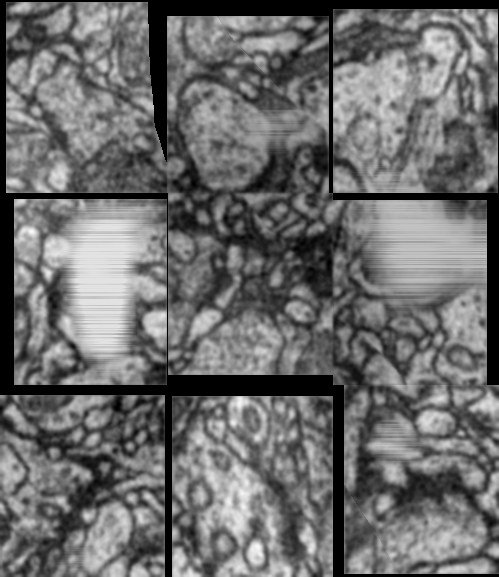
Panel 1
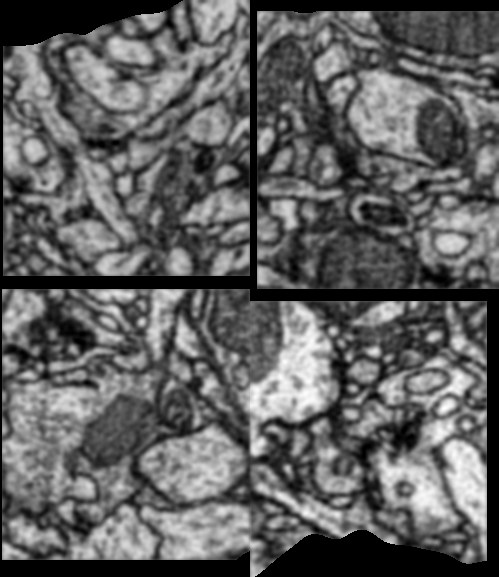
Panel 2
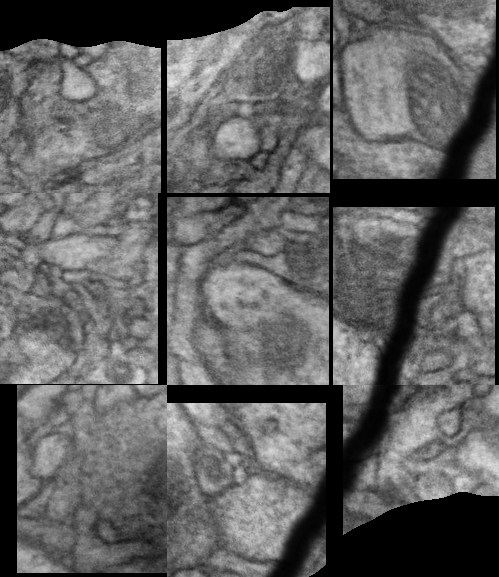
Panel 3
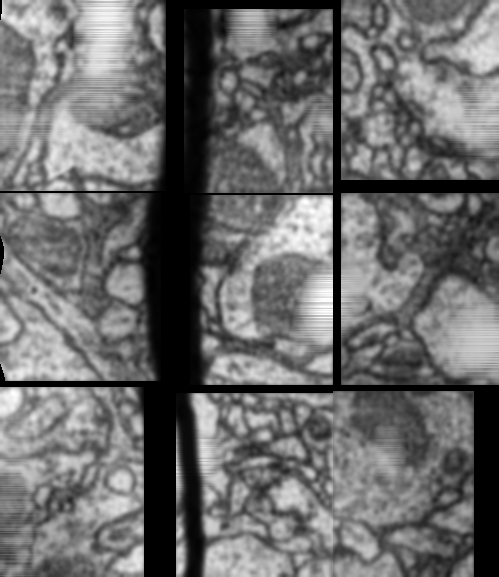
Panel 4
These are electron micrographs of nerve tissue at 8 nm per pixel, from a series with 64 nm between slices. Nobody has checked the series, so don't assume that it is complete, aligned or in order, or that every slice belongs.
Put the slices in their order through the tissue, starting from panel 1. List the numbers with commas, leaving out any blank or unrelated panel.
1, 3, 4, 2

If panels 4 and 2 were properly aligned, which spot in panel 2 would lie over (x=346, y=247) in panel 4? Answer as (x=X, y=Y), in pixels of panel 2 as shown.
(x=281, y=391)

